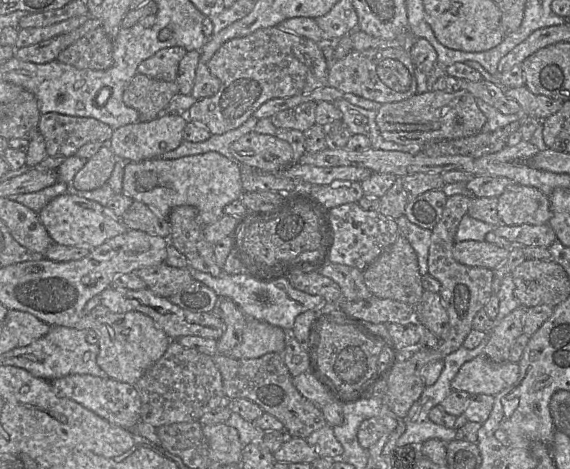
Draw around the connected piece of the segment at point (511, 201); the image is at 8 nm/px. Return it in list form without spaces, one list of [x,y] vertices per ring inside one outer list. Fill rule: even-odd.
[[[511,183],[497,198],[502,224],[547,224],[552,216],[548,195],[527,185]]]

